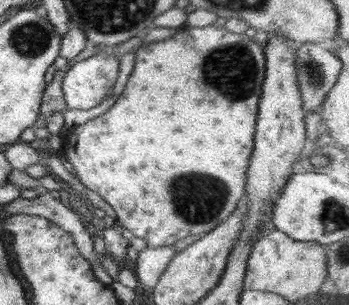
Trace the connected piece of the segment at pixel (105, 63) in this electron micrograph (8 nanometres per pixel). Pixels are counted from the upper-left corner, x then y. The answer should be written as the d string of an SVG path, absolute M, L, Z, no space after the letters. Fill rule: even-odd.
M104 50L69 67L62 79L67 109L91 109L113 96L119 64L119 56Z

